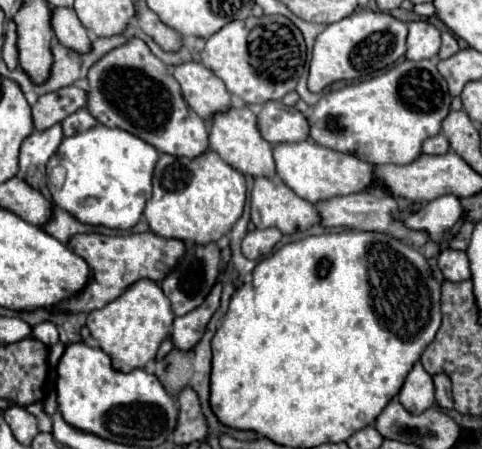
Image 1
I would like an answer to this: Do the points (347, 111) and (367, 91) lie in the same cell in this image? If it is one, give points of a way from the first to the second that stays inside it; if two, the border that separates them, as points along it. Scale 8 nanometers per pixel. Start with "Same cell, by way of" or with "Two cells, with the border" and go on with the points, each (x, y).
Same cell, by way of (357, 104), (359, 93)

